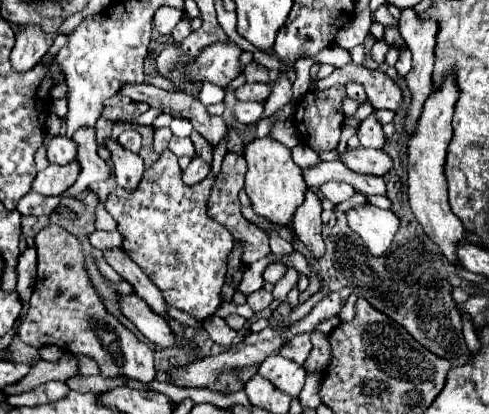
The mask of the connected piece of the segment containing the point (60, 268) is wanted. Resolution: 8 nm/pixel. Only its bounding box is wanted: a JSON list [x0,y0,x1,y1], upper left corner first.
[18,224,154,382]

